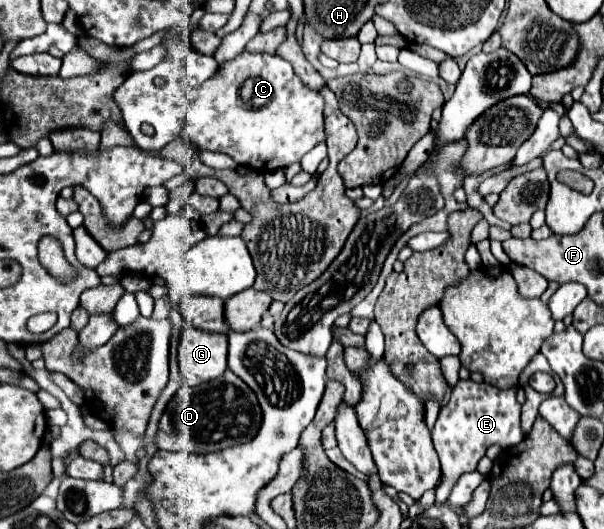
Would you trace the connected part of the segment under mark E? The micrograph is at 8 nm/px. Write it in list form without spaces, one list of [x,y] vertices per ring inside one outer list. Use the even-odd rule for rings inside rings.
[[[471,379],[459,381],[451,389],[449,403],[439,411],[437,423],[431,431],[431,439],[435,451],[441,461],[441,479],[435,485],[435,501],[445,503],[451,485],[455,485],[457,477],[465,471],[473,471],[479,459],[485,455],[485,449],[491,445],[511,447],[519,443],[525,435],[521,429],[521,405],[515,399],[515,389],[495,389],[487,383],[475,383]]]

